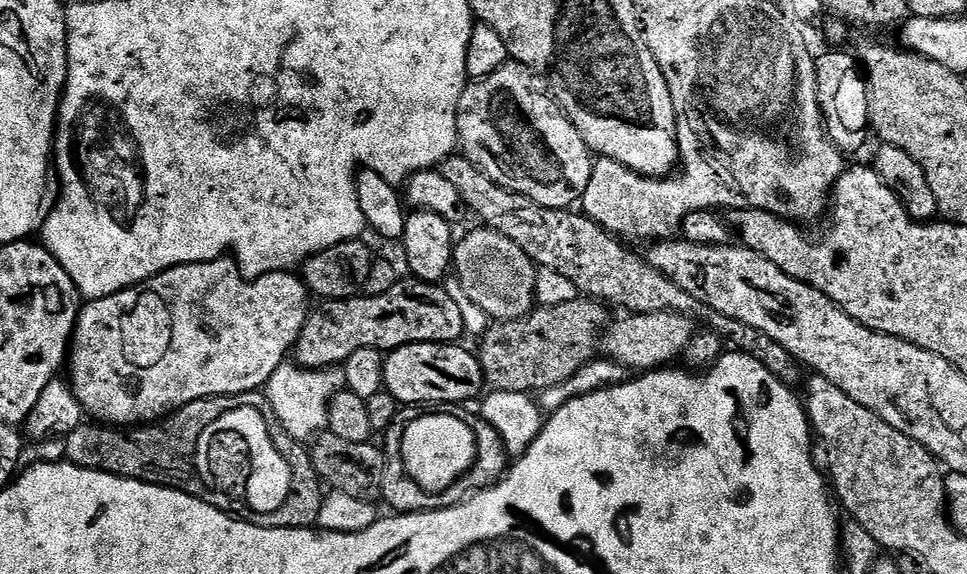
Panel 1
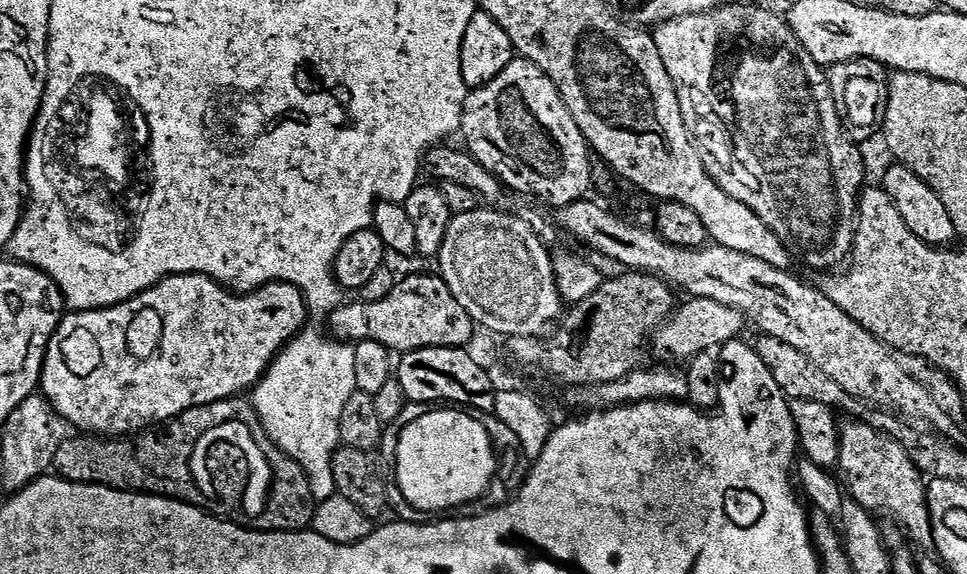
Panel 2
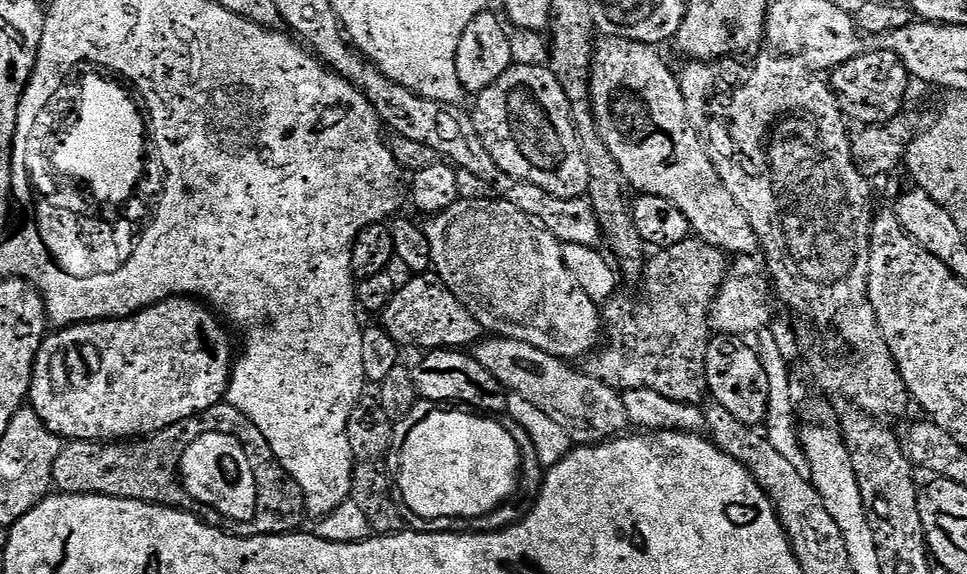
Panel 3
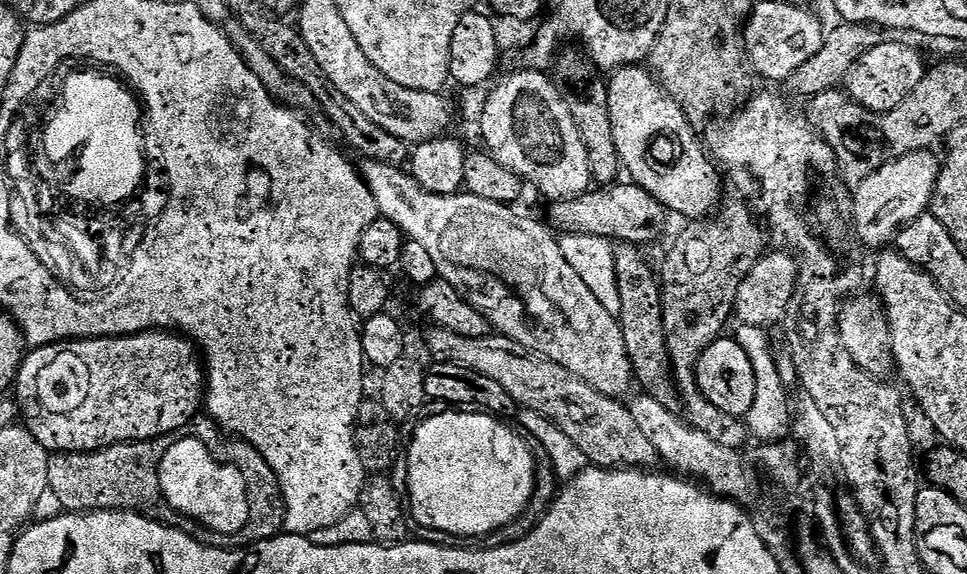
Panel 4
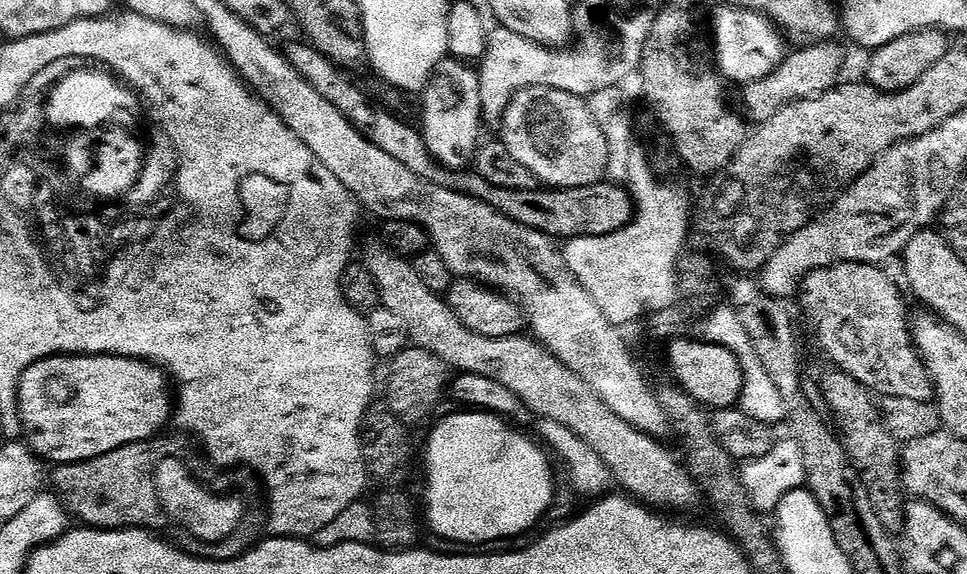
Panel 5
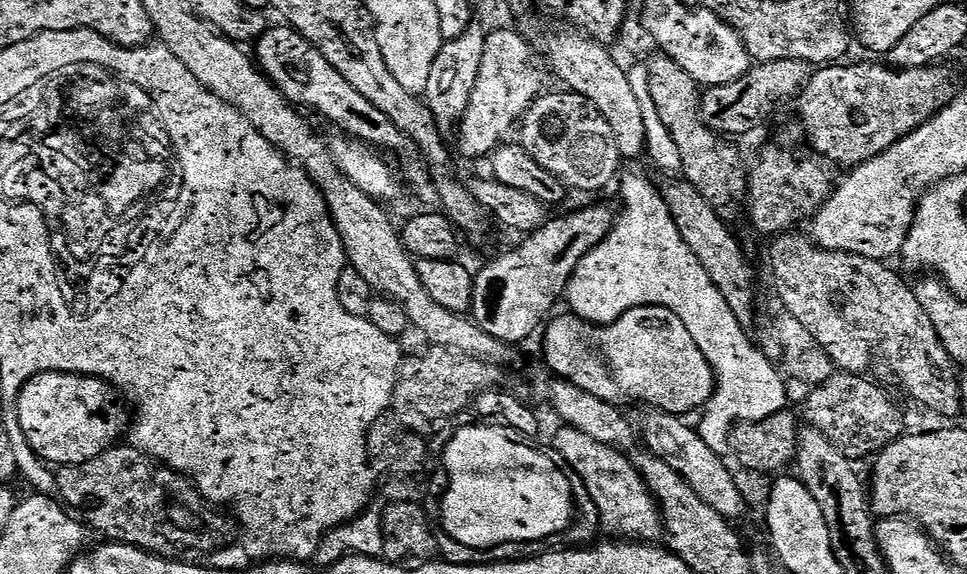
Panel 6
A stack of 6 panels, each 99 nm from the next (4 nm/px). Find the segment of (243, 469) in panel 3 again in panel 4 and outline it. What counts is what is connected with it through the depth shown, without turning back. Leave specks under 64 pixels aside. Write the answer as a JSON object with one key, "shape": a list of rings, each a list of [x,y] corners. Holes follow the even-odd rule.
{"shape":[[[181,437],[159,463],[159,482],[168,504],[182,516],[206,525],[212,532],[229,536],[242,530],[251,512],[250,485],[240,468],[220,462],[201,438]]]}

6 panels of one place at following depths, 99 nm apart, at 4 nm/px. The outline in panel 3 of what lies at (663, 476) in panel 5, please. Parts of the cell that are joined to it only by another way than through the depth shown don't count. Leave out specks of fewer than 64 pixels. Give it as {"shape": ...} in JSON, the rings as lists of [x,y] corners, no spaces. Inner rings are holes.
{"shape":[[[493,335],[475,345],[476,361],[503,386],[511,395],[526,398],[526,402],[538,406],[546,418],[558,422],[566,430],[569,441],[576,446],[591,446],[605,443],[617,434],[629,431],[623,395],[617,389],[606,386],[598,378],[580,372],[571,363],[558,356],[551,356],[526,342],[507,340],[505,336]]]}

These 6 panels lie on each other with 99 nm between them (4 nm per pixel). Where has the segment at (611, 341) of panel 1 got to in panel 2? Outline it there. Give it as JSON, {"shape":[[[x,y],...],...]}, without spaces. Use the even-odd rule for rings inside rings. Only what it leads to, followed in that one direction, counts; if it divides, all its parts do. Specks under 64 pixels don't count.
{"shape":[[[710,298],[685,299],[685,304],[675,309],[672,315],[651,333],[650,348],[657,352],[664,360],[691,361],[703,352],[712,352],[716,348],[723,349],[732,340],[741,335],[746,317],[743,312],[734,310],[730,306],[722,306]]]}

